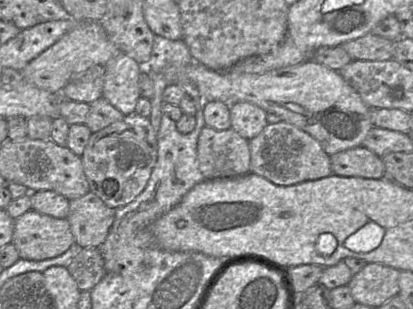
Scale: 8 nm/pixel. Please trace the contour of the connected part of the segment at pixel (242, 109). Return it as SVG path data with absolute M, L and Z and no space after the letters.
M250 102L230 104L231 128L240 136L251 140L268 125L267 112Z

